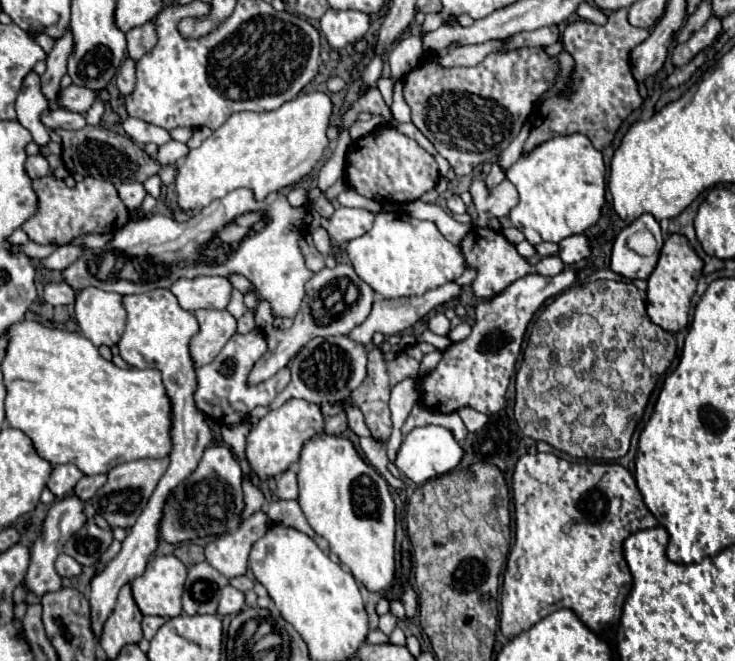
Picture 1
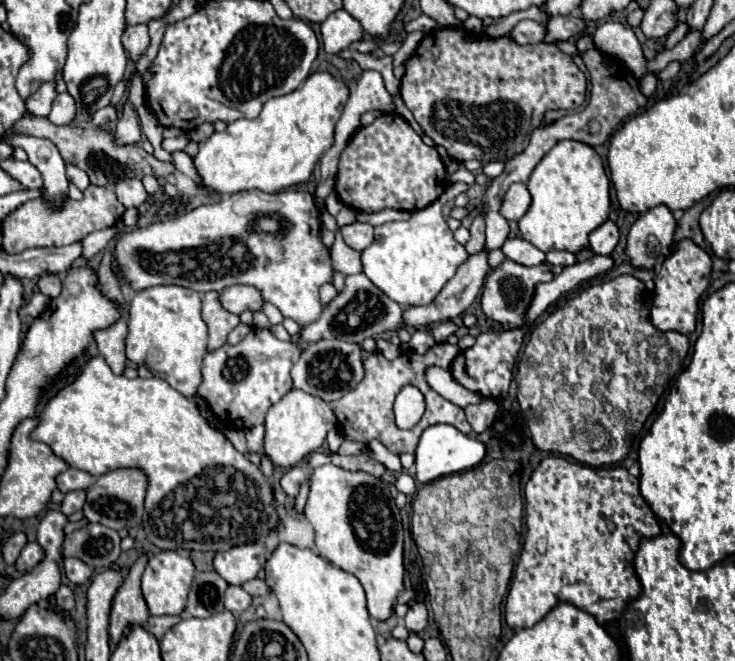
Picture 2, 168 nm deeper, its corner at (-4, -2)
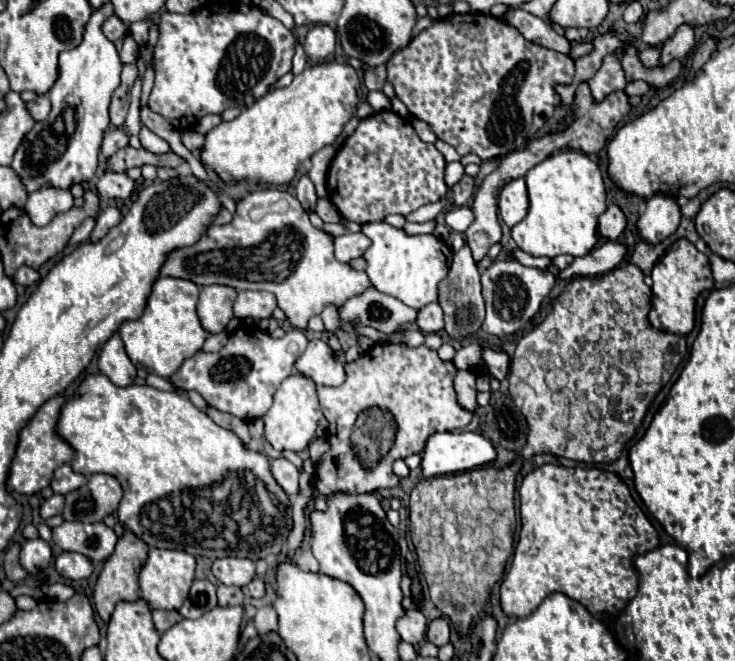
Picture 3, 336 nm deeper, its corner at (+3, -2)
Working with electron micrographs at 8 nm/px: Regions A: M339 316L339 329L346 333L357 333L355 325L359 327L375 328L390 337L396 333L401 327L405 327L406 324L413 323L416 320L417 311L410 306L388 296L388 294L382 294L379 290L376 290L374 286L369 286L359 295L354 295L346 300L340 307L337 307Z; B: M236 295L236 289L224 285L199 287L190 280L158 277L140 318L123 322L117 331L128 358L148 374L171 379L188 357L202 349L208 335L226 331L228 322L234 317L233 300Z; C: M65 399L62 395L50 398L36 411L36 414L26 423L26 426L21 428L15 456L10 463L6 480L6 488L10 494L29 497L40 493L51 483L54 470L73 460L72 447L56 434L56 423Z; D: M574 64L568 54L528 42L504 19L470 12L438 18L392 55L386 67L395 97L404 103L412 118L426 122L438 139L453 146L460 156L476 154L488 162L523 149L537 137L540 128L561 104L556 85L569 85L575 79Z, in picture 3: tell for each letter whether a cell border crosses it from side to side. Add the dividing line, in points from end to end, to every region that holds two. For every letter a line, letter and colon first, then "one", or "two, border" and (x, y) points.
A: one
B: two, border (201, 287), (196, 302), (196, 315), (201, 326), (208, 334)
C: one
D: one

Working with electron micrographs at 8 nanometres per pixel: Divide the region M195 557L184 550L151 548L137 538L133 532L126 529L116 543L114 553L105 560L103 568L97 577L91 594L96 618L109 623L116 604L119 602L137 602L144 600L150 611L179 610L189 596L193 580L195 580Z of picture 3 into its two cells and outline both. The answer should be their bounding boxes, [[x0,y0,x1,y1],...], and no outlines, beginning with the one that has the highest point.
[[91,529,148,624],[139,547,195,610]]

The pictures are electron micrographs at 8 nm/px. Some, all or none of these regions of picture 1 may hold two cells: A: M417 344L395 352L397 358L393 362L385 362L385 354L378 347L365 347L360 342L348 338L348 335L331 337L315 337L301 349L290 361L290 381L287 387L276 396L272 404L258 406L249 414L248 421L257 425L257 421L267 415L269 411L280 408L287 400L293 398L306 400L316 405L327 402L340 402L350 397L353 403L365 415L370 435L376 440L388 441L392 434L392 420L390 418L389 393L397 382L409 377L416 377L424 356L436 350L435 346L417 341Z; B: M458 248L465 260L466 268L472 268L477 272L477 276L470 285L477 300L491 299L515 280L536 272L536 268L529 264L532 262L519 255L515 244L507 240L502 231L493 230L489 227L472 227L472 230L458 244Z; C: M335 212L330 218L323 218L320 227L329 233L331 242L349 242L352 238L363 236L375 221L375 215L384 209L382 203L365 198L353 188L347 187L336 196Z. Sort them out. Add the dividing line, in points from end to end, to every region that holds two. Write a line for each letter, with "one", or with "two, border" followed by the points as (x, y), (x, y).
A: two, border (369, 348), (367, 351), (365, 376), (350, 396)
B: one
C: two, border (337, 205), (364, 207), (374, 215)

